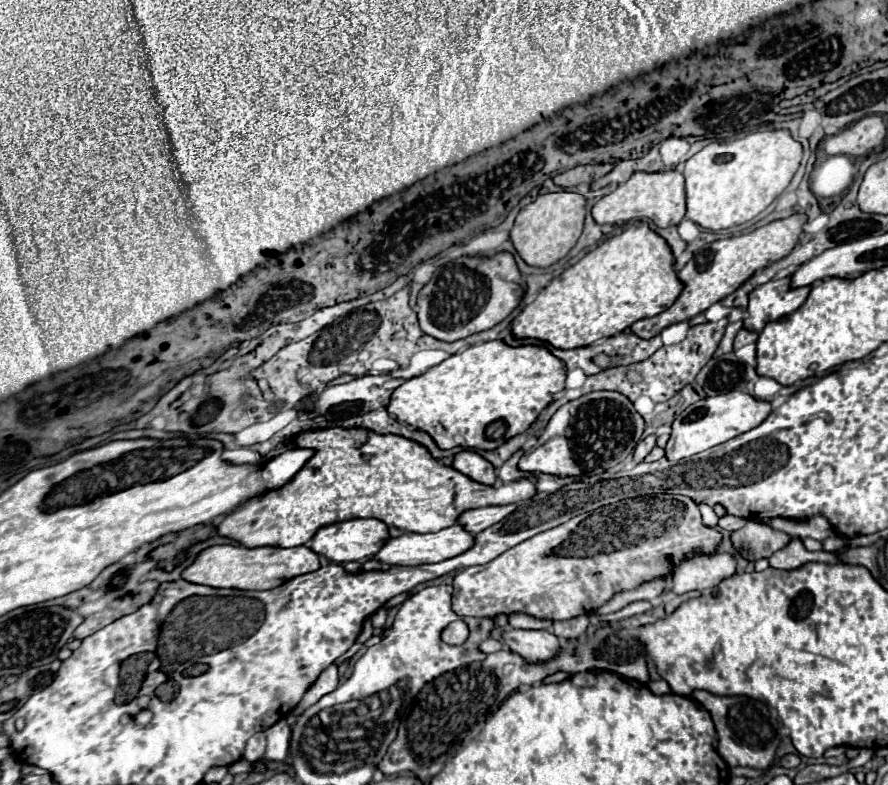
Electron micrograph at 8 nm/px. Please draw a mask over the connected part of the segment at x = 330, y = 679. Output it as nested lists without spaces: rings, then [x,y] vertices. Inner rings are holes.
[[[332,664],[332,666],[328,666],[328,668],[318,676],[318,680],[310,686],[310,690],[304,694],[304,698],[300,700],[300,704],[292,710],[292,714],[300,716],[306,708],[310,708],[310,706],[316,704],[322,696],[326,696],[328,692],[334,692],[336,688],[338,688],[338,668],[336,668],[336,664]]]

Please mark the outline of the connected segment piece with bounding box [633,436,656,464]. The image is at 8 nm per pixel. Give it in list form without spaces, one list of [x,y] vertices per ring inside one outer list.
[[[648,436],[648,438],[644,438],[644,440],[642,440],[642,442],[640,442],[634,449],[634,462],[636,462],[636,464],[642,462],[642,460],[646,458],[646,454],[648,454],[654,446],[656,446],[656,436]]]

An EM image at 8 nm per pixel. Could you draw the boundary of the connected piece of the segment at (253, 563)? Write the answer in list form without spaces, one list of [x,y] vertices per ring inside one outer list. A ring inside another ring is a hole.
[[[210,546],[202,550],[194,564],[182,572],[182,578],[194,584],[206,584],[214,588],[238,588],[238,590],[272,590],[282,582],[288,582],[296,576],[316,572],[320,568],[320,558],[308,546],[296,548],[278,548],[278,546],[262,546],[262,548],[244,548],[244,546]]]

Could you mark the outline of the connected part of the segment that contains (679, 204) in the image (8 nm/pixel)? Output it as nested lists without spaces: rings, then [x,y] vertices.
[[[676,170],[666,172],[634,172],[632,178],[620,184],[612,194],[600,198],[592,206],[592,216],[598,224],[624,224],[632,218],[648,218],[658,228],[668,228],[680,224],[686,216],[686,196],[684,196],[684,176]]]

